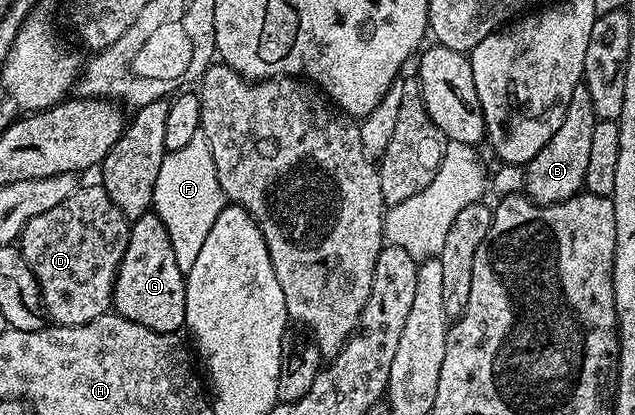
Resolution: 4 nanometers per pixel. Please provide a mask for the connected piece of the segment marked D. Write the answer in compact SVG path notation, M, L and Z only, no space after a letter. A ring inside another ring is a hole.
M94 184L94 186L82 185L74 194L67 196L67 200L63 200L63 204L55 204L55 208L50 208L48 212L39 212L39 216L32 218L32 220L21 229L19 249L23 260L31 268L31 272L35 276L38 288L41 290L41 304L50 323L58 326L82 326L91 320L95 320L99 316L110 313L113 305L113 285L117 279L119 264L123 260L123 252L127 252L130 225L130 219L126 218L123 212L119 212L119 208L115 208L111 196L107 196L105 187L100 184Z

